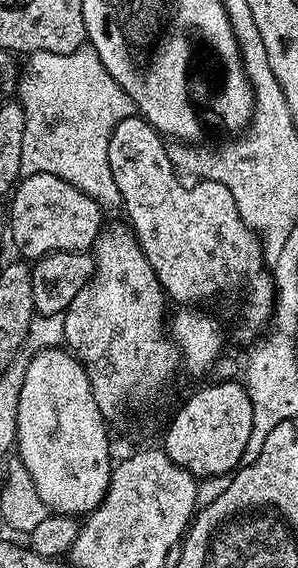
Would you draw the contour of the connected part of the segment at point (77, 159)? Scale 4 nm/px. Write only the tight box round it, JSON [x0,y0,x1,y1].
[20,46,135,209]

